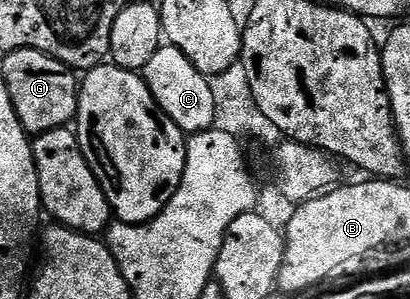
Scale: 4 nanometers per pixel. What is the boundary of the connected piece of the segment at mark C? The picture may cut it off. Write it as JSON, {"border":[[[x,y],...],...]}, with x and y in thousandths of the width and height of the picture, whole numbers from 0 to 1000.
{"border":[[[398,147],[356,214],[349,258],[373,311],[385,368],[415,395],[456,455],[522,431],[524,321],[515,321],[515,271],[490,247],[437,161]]]}

